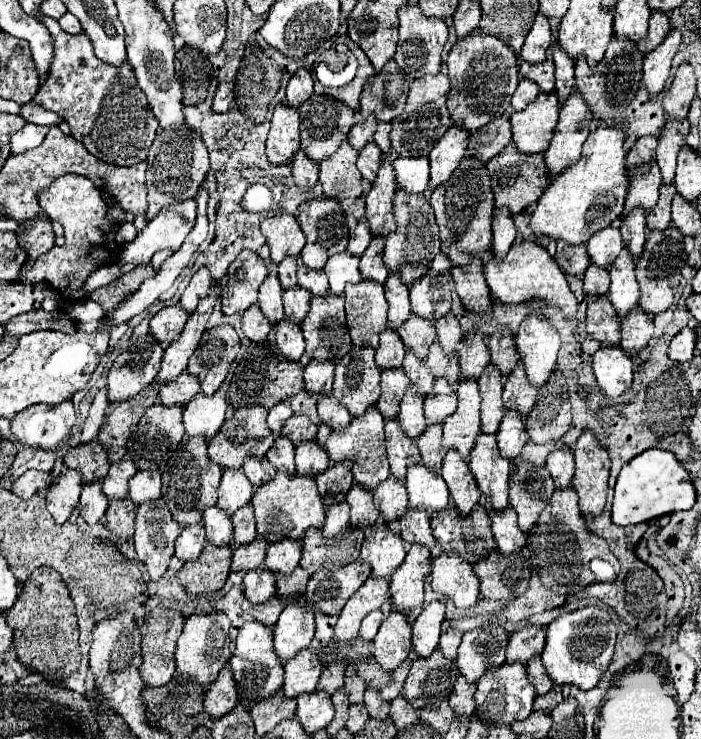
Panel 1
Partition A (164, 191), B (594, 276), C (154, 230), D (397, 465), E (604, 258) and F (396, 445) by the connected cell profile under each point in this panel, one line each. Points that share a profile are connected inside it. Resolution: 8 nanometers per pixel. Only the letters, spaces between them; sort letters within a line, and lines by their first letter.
A
B
C
D F
E

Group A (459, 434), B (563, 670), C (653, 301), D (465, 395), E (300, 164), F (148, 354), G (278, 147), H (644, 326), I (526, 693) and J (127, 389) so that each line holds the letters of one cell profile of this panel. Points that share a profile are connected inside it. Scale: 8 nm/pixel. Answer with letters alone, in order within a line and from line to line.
A D
B
C
E
F J
G
H
I

